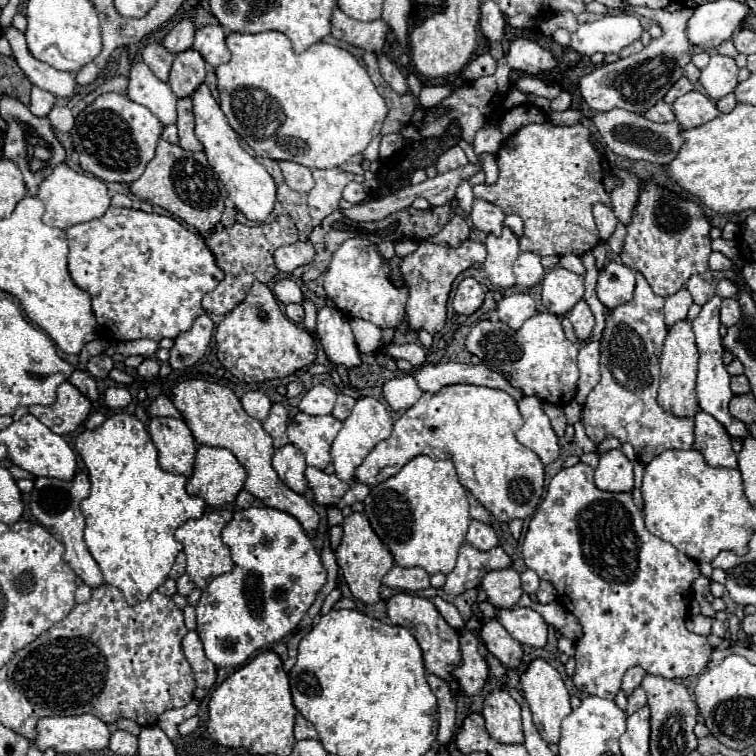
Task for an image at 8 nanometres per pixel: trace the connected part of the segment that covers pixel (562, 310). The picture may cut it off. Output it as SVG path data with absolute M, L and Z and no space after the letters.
M554 267L542 281L542 303L558 317L566 315L584 295L584 275Z

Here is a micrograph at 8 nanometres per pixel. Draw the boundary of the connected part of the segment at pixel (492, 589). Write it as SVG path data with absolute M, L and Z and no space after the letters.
M514 569L490 571L482 581L482 589L496 609L508 609L516 605L522 595L520 575Z

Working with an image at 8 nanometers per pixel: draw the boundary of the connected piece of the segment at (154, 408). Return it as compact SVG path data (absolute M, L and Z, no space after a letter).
M160 395L156 398L156 401L150 405L150 409L148 409L148 413L154 417L172 417L172 415L182 415L176 407L174 407L174 403L170 400L167 395Z

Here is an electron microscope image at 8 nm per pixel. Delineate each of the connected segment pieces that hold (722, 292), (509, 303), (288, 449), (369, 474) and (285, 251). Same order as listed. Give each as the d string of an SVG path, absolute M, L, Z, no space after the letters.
M722 279L720 283L718 283L718 289L716 289L716 293L722 297L722 299L738 299L738 287L732 283L732 281L728 281L728 279Z
M514 293L510 297L500 299L496 311L502 323L506 323L512 329L520 329L522 323L536 313L536 303L526 293Z
M286 445L282 449L278 449L274 453L272 459L272 467L276 469L280 481L290 487L294 493L304 493L308 489L304 471L306 471L306 461L300 449L296 449L294 445Z
M456 383L436 393L422 393L394 423L392 435L368 453L356 469L356 479L372 487L396 475L416 455L428 455L432 459L448 455L456 467L458 481L498 521L510 523L512 519L526 519L542 499L544 465L536 453L516 441L514 433L522 423L524 419L514 397L500 389Z
M296 241L292 245L276 249L274 253L276 267L284 273L292 273L296 267L310 263L312 257L314 257L314 247L310 241Z

